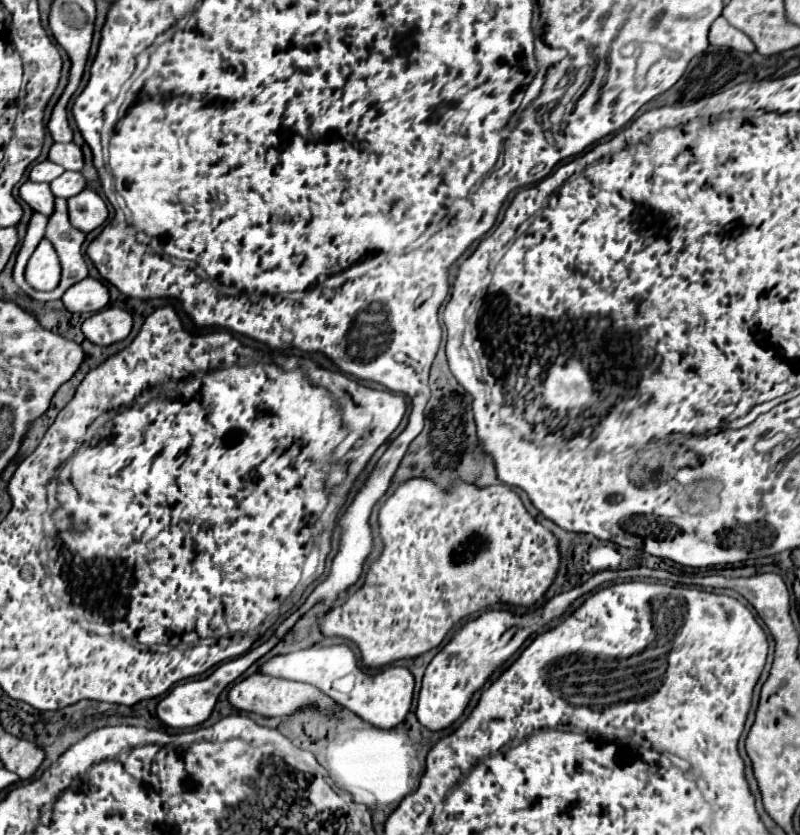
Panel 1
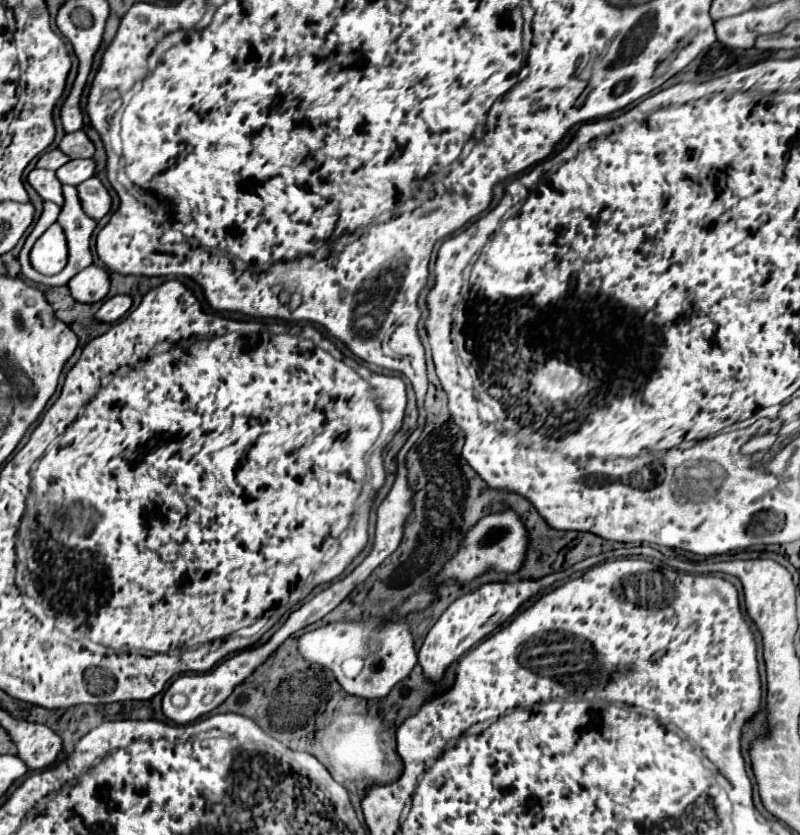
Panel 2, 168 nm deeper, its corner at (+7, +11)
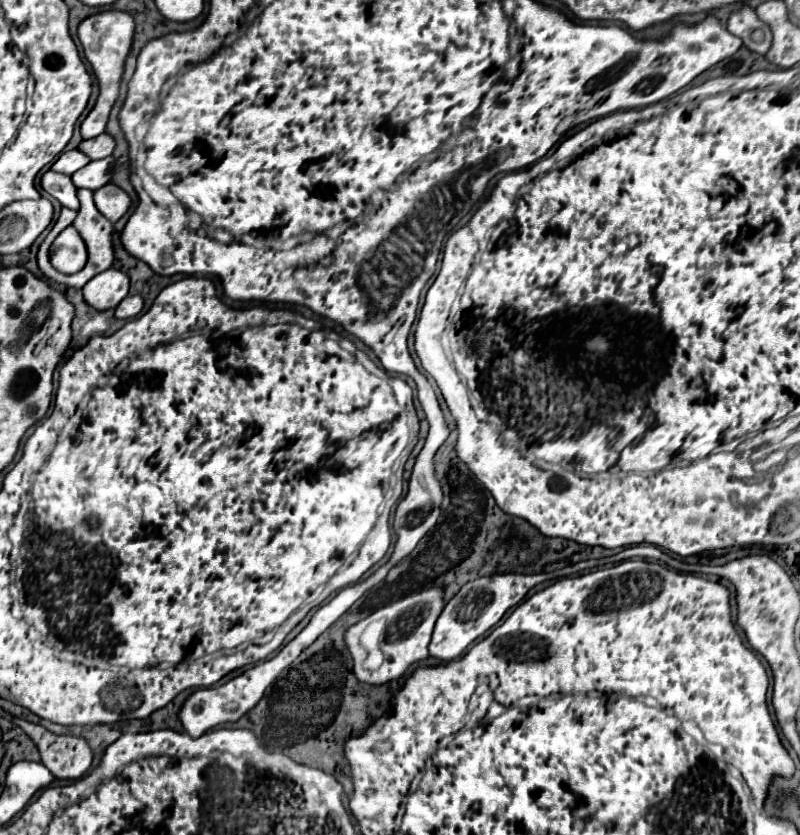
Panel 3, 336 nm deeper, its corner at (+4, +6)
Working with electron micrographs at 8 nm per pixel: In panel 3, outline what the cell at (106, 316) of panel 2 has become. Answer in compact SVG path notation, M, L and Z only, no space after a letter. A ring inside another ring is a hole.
M128 295L118 307L116 307L116 317L118 319L132 319L136 317L144 307L142 295Z

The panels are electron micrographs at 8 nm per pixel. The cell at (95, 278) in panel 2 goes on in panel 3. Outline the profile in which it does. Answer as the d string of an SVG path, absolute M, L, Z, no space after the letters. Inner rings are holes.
M108 269L104 273L98 273L84 285L84 299L94 309L114 309L130 289L130 277L118 269Z

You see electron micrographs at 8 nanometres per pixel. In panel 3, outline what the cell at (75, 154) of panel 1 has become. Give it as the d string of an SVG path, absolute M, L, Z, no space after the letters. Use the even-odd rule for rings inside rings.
M102 133L96 139L88 139L88 141L80 143L80 151L86 153L90 159L104 159L104 157L112 155L114 147L116 147L116 141L108 133Z

